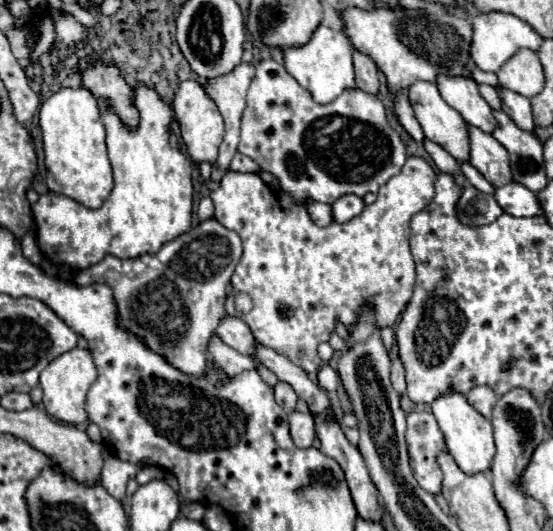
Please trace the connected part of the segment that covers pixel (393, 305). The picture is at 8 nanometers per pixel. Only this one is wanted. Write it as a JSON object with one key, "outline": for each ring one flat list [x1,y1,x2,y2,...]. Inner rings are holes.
{"outline":[[408,158,402,172,388,180,384,188,380,188,376,202,366,206,360,216,344,224,332,222,330,226,320,228,308,214,308,206,312,204,310,200,296,202,284,190,278,190,274,198,274,188,270,184,264,184,258,174,240,174,228,170,220,180,220,188,210,192,216,210,214,218,228,230,234,230,244,242,244,254,232,274,232,294,226,298,226,314,244,320,262,346,286,356,308,374,318,372,322,362,316,348,320,342,328,342,330,334,336,328,336,322,352,330,360,318,360,310,370,308,378,328,396,324,398,316,412,296,416,278,414,258,408,244,410,218,420,212,432,200,432,196,434,170,422,158],[238,292,246,292,254,300,254,308,248,314,234,310,234,296]]}

